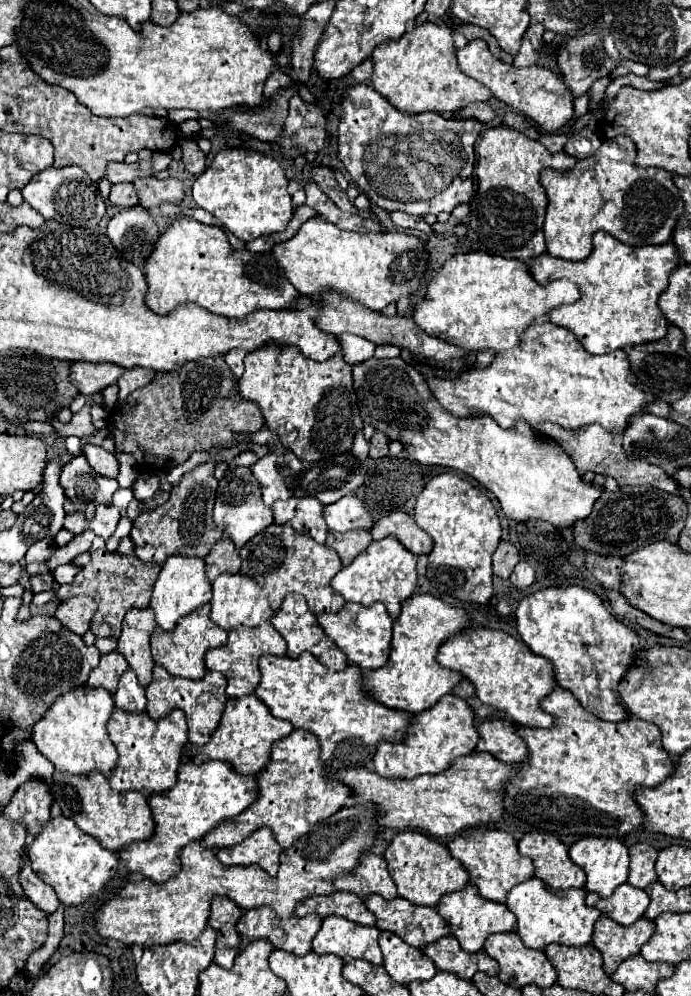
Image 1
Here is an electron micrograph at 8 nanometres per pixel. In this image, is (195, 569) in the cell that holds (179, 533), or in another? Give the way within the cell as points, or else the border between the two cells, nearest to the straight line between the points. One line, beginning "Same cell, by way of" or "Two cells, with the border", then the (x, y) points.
Two cells, with the border (162, 566), (166, 563), (166, 560), (168, 558), (171, 558), (173, 555), (182, 555), (183, 557), (204, 559)

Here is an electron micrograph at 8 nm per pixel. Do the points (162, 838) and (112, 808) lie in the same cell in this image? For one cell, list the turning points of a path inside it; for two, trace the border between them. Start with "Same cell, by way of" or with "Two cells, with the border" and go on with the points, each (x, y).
Two cells, with the border (118, 854), (125, 847), (131, 845), (131, 843), (147, 841), (155, 833), (155, 820), (153, 819), (148, 798)

